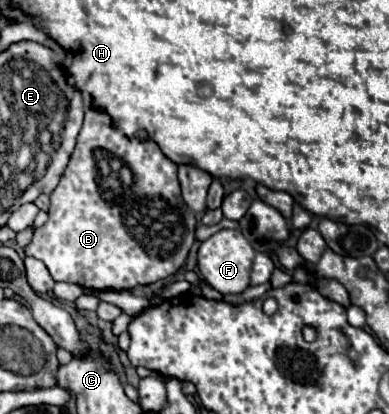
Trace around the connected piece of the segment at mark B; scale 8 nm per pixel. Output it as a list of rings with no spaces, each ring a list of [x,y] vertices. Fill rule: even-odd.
[[[87,105],[75,151],[59,185],[51,193],[49,221],[35,229],[25,253],[43,261],[55,281],[77,283],[81,287],[91,287],[93,291],[131,291],[175,275],[183,267],[195,241],[195,225],[197,219],[181,197],[177,163],[167,159],[163,151],[159,151],[159,145],[147,139],[147,135],[139,133],[129,139],[113,125],[105,111]],[[103,163],[121,163],[121,169],[131,173],[129,179],[125,181],[123,171],[117,167],[103,173]]]

